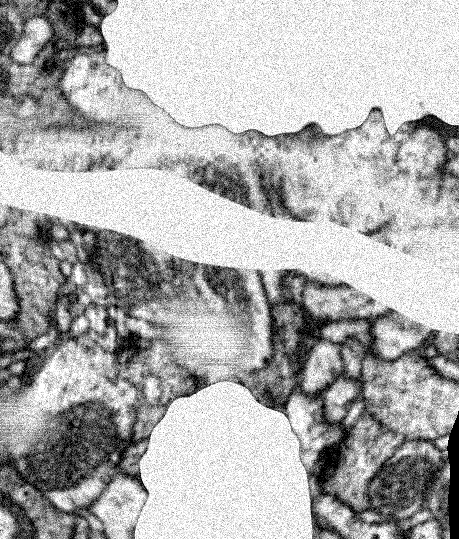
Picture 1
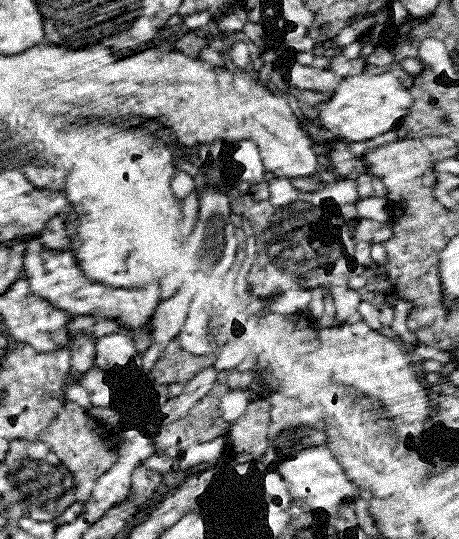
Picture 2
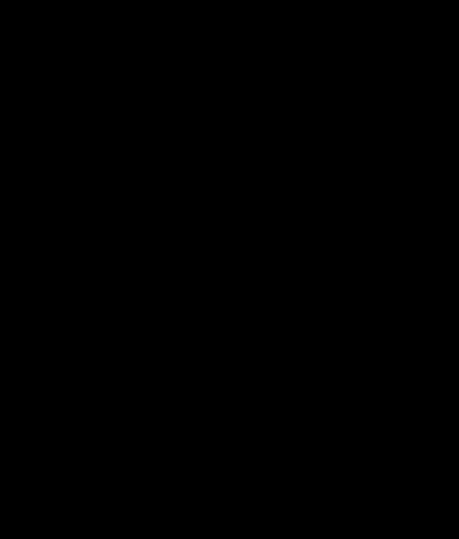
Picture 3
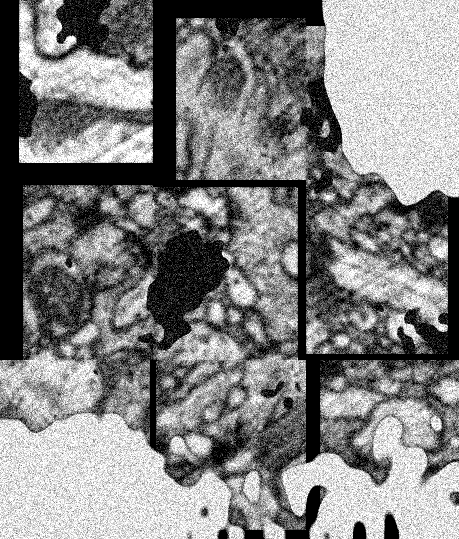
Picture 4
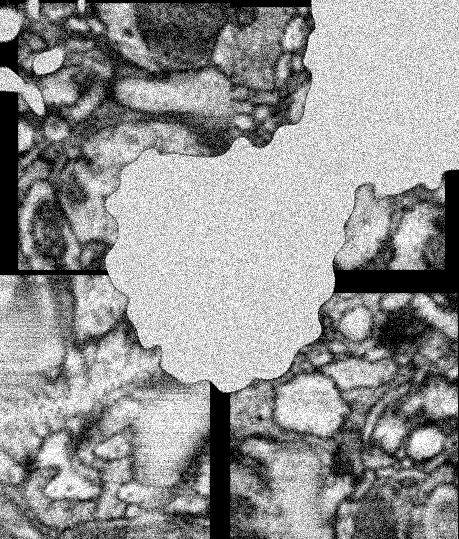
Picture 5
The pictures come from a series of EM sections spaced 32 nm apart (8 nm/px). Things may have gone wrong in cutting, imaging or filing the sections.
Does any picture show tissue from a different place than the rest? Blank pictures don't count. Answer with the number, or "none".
none

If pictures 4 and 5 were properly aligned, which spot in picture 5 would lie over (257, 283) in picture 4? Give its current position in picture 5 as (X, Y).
(279, 31)

